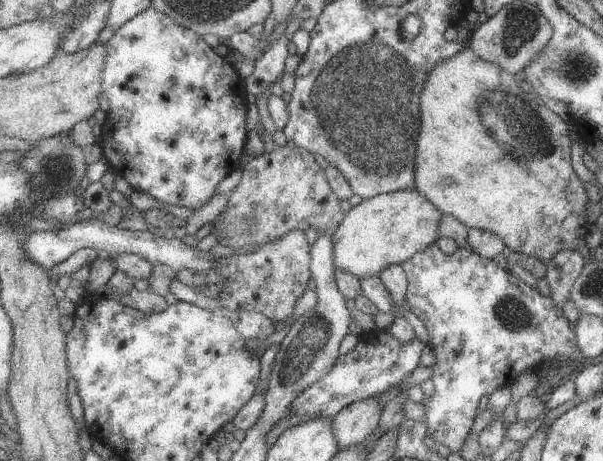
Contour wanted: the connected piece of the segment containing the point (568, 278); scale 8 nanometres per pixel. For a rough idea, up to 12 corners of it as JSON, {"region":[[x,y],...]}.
{"region":[[577,249],[556,252],[544,277],[553,306],[561,310],[583,256]]}

